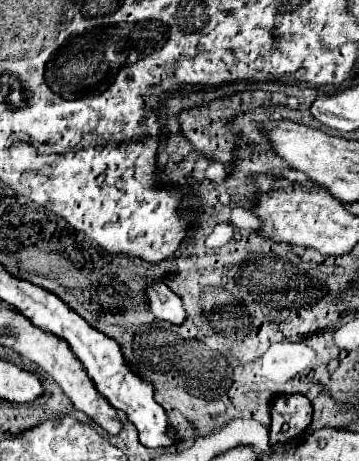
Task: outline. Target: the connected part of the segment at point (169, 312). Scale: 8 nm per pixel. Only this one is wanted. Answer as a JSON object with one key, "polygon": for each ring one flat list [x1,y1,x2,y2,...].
{"polygon":[[153,281,151,285,147,285,145,297,147,297,149,309,157,319,165,319,175,325,183,323,185,309,181,305,181,299,163,281]]}

